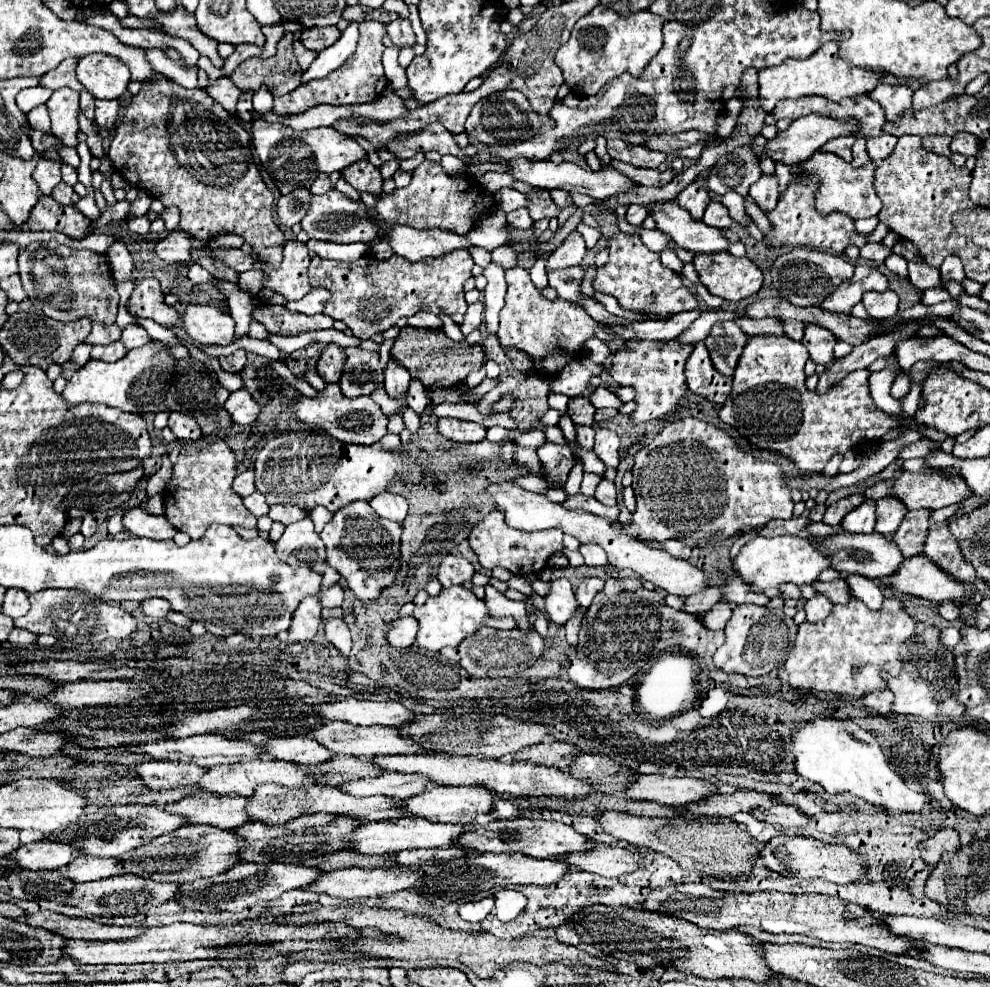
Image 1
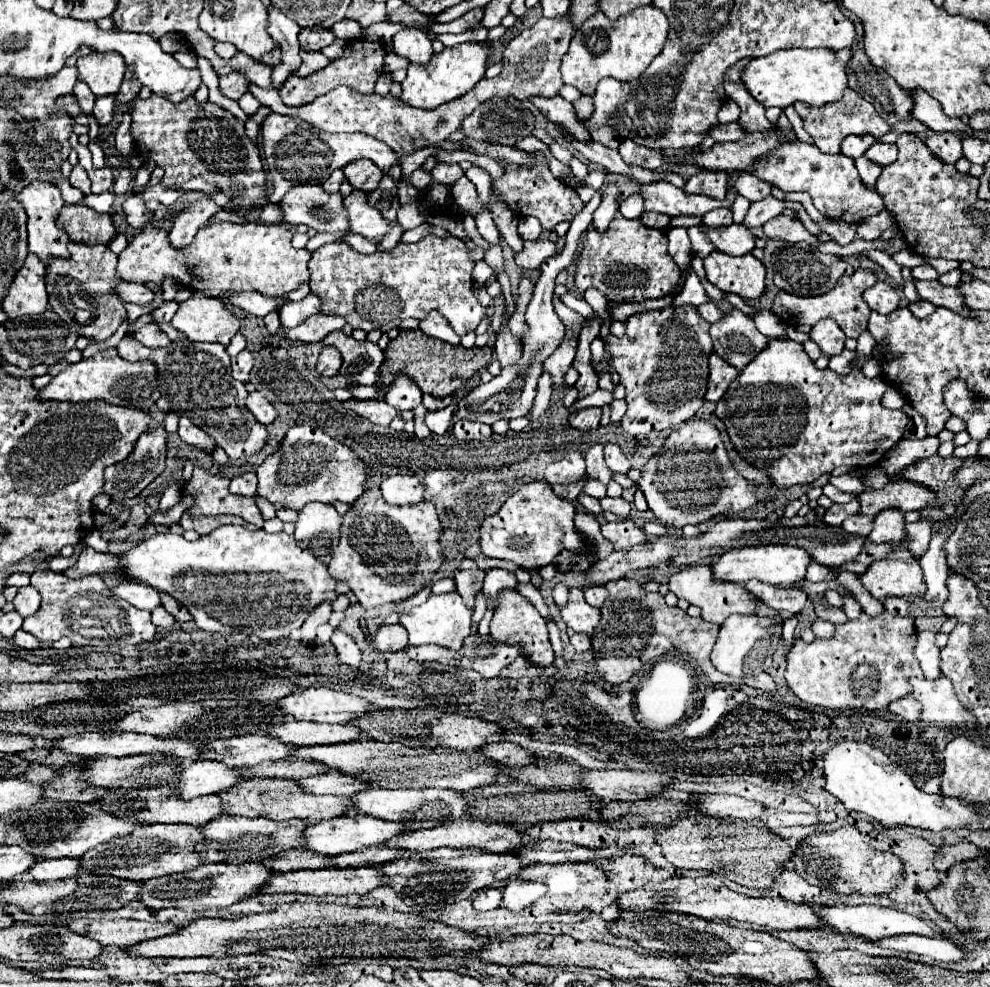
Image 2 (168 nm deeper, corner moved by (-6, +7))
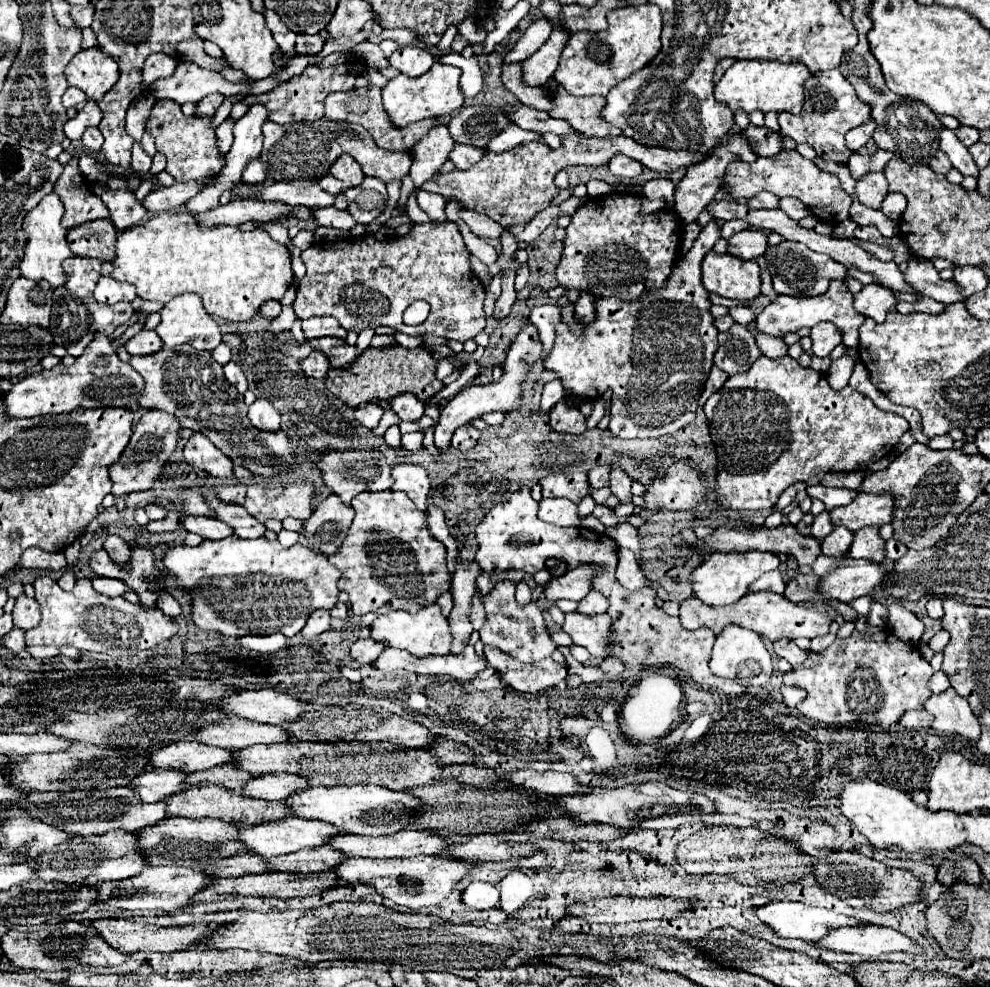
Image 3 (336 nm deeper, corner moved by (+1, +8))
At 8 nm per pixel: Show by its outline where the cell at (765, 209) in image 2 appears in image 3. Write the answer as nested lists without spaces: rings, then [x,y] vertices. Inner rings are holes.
[[[731,219],[731,221],[723,223],[721,235],[723,235],[723,239],[729,239],[733,233],[739,233],[743,229],[749,229],[749,223],[745,219]]]

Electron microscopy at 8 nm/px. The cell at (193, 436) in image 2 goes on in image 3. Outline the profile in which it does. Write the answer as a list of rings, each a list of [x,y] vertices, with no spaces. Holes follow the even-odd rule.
[[[195,433],[183,447],[183,457],[197,469],[207,471],[213,477],[233,477],[233,463],[227,455],[217,451],[217,447],[205,439],[205,435]]]

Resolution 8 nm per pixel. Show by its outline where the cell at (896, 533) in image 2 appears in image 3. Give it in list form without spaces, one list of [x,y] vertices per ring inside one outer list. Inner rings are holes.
[[[863,527],[861,531],[855,531],[855,539],[849,547],[849,557],[881,563],[885,559],[885,539],[881,537],[879,527]]]

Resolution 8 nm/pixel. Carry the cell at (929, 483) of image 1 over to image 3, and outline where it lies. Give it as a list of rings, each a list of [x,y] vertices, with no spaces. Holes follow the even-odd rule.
[[[859,493],[849,505],[831,511],[833,525],[845,525],[857,531],[865,525],[883,525],[893,521],[895,497],[889,493]]]

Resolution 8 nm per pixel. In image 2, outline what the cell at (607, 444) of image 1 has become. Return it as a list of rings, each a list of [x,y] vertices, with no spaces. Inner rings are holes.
[[[606,444],[604,456],[606,456],[606,464],[608,464],[608,468],[610,468],[612,472],[628,474],[630,462],[628,462],[628,458],[622,454],[622,450],[620,450],[616,444]]]

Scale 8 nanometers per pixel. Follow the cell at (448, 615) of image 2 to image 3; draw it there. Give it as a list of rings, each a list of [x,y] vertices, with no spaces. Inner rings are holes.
[[[437,603],[425,605],[417,613],[407,613],[407,611],[391,611],[387,615],[379,615],[373,625],[371,625],[371,637],[373,639],[385,639],[389,647],[405,649],[417,657],[423,655],[447,655],[451,651],[451,625],[449,619],[441,613],[441,607]]]

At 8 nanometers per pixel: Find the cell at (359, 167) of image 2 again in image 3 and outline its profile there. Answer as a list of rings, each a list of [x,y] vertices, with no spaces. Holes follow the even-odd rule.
[[[341,155],[331,165],[331,171],[329,173],[333,177],[337,177],[345,187],[357,187],[365,179],[359,163],[355,163],[355,159],[351,159],[351,155]]]

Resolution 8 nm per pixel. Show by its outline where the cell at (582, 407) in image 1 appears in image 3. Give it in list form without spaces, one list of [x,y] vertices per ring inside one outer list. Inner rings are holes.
[[[559,401],[551,409],[551,427],[561,433],[585,433],[587,431],[587,419],[577,407],[569,407],[565,401]]]

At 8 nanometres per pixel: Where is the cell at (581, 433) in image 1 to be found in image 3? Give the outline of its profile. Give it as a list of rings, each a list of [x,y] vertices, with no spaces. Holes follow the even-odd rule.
[[[595,465],[589,471],[589,485],[593,489],[599,489],[603,485],[607,485],[607,475],[609,475],[609,467],[607,465]]]

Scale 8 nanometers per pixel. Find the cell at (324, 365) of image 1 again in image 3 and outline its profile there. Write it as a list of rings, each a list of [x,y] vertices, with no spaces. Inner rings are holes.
[[[313,351],[307,359],[303,359],[303,361],[301,361],[301,367],[303,367],[303,371],[305,371],[309,377],[317,377],[317,379],[325,379],[327,371],[331,369],[329,359],[327,359],[323,353],[319,353],[319,351]]]

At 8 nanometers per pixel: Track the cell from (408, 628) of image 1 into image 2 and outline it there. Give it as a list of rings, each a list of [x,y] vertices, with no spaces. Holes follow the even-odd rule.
[[[400,624],[382,626],[376,632],[374,648],[380,652],[398,652],[398,650],[404,650],[406,646],[408,646],[408,632]]]

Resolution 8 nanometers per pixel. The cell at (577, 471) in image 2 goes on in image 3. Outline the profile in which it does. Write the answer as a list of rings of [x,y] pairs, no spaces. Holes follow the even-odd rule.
[[[573,471],[573,473],[555,473],[547,475],[539,481],[543,487],[543,497],[567,497],[571,501],[579,501],[583,495],[589,493],[587,473]]]

